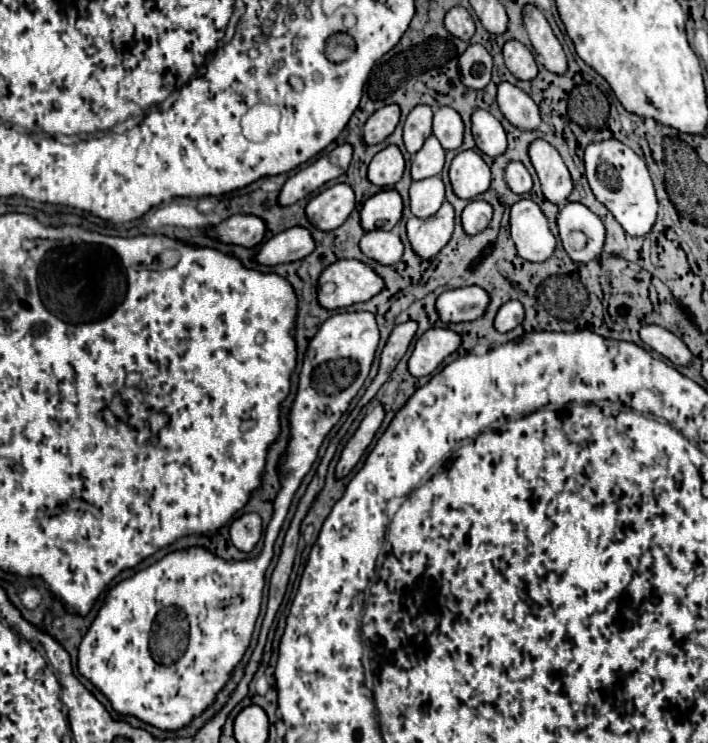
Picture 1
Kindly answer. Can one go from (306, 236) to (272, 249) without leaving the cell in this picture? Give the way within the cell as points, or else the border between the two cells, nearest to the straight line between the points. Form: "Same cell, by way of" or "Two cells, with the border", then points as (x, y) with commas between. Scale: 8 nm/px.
Same cell, by way of (290, 244)

